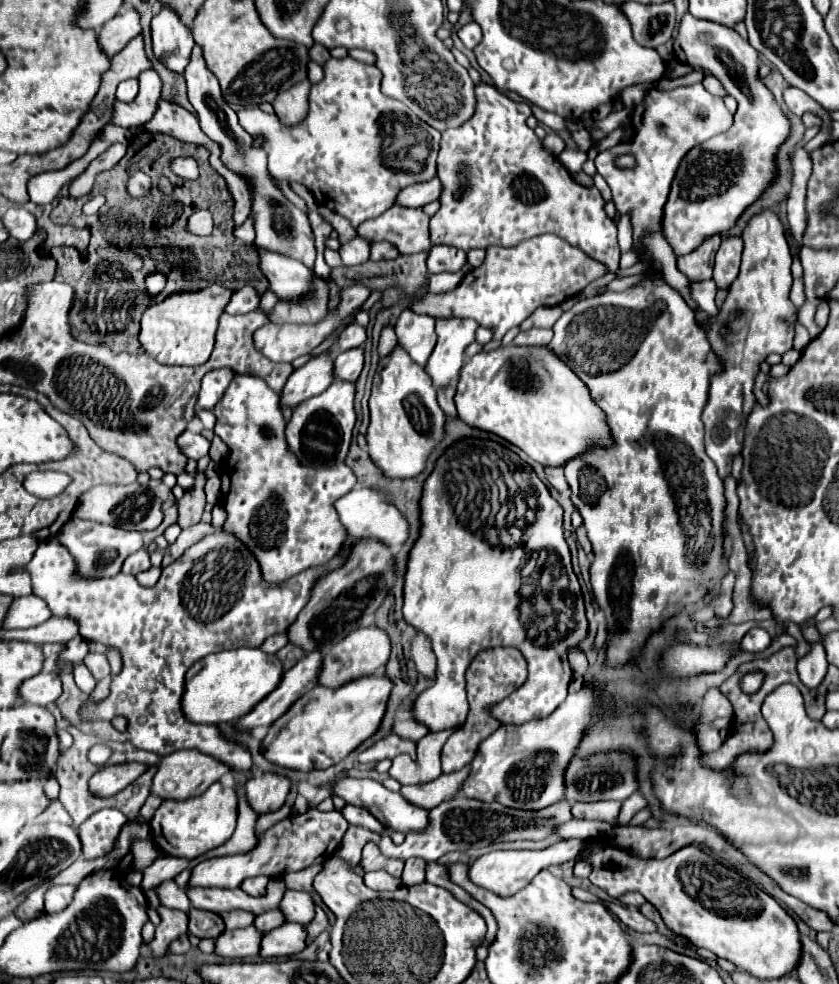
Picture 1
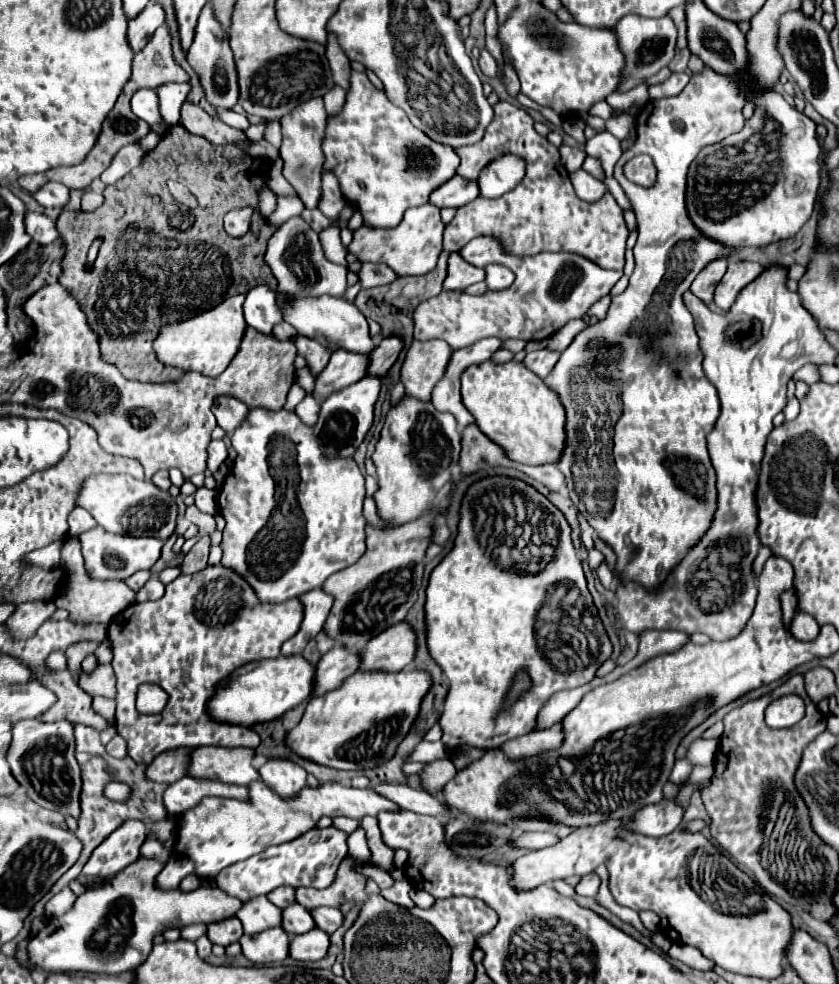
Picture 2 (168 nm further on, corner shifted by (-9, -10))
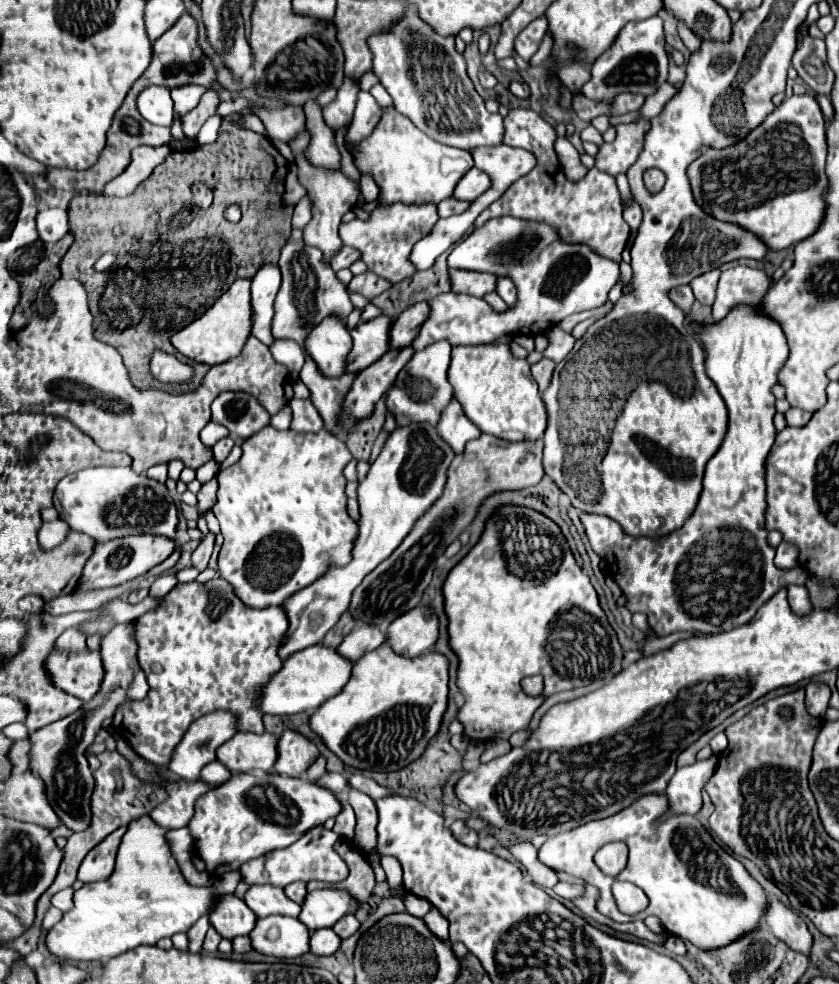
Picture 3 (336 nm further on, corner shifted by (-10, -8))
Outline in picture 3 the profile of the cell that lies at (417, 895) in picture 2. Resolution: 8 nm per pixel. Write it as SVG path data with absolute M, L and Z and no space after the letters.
M431 906L431 910L425 914L425 924L427 924L427 928L437 936L437 938L441 938L441 940L447 940L447 928L449 928L449 922L447 922L447 918L439 912L439 910L435 910L433 906Z

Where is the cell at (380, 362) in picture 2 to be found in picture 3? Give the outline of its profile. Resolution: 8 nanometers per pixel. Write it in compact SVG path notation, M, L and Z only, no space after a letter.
M425 302L413 304L411 308L407 308L407 312L403 312L403 316L399 316L399 320L395 320L393 326L391 326L389 346L391 348L411 346L411 342L417 336L425 318L427 318L427 304Z

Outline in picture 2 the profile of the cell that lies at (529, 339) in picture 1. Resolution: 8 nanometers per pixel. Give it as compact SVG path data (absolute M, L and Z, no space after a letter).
M548 348L544 350L536 350L536 352L530 352L526 358L524 358L524 364L528 370L532 370L538 378L546 378L550 374L550 370L554 368L554 364L558 362L560 358L560 352L552 352Z

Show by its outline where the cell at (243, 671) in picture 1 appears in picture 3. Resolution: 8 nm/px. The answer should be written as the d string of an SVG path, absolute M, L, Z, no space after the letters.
M323 644L295 652L293 656L289 656L283 662L279 672L271 674L269 682L261 688L259 710L263 714L311 712L311 710L319 708L319 704L323 700L335 696L335 692L339 692L339 688L343 688L343 684L349 680L351 668L353 668L351 662L347 662L333 648L327 648Z

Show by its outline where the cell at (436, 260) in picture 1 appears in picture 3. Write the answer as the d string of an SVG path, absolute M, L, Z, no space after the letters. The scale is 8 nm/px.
M449 268L449 278L451 278L453 292L463 292L463 294L481 298L483 294L495 290L495 276L489 272L471 272L471 270Z

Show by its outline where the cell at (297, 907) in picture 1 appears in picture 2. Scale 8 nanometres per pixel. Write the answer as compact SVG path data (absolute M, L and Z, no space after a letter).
M314 908L312 916L316 920L316 926L326 934L336 932L344 922L344 914L338 908Z

